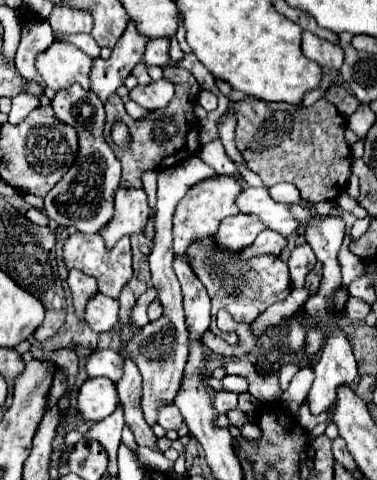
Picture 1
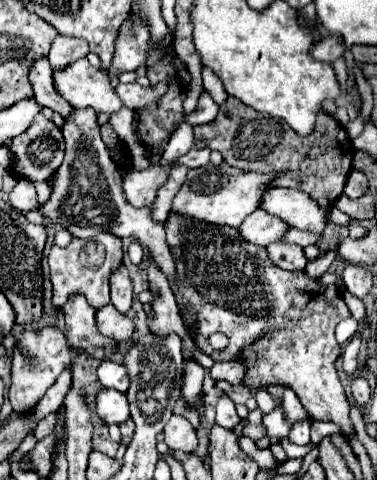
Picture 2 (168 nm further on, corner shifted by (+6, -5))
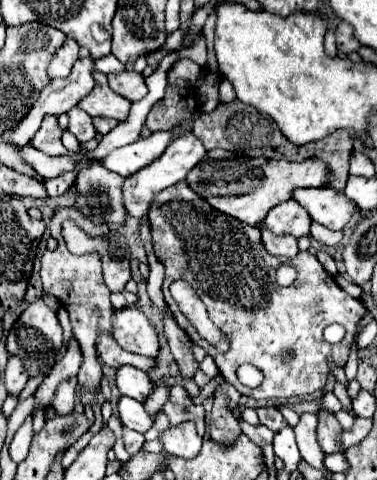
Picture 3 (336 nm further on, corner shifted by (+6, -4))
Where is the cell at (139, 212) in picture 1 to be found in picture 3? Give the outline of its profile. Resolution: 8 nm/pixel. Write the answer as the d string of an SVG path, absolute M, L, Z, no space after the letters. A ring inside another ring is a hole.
M192 133L178 135L178 137L166 147L166 151L162 153L160 159L152 161L150 165L146 165L146 167L142 167L140 171L136 171L136 173L132 173L130 177L126 177L126 183L124 183L124 205L126 205L128 213L130 213L132 217L136 217L136 219L146 217L146 215L148 215L148 207L152 205L152 199L154 199L160 191L164 191L166 187L170 187L170 185L174 185L174 183L186 179L188 171L190 171L196 163L200 163L200 159L202 159L204 155L206 155L206 149L204 149L204 145L200 143L200 139L196 139Z

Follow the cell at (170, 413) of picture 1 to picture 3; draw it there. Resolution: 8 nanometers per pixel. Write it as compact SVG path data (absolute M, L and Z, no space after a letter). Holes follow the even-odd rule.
M180 423L176 427L170 427L166 433L160 435L160 441L164 443L164 451L182 459L192 459L200 453L202 437L196 433L196 427L192 423Z

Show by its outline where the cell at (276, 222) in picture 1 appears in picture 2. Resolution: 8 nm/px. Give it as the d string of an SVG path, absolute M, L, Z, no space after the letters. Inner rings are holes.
M270 188L264 194L264 204L260 206L282 220L288 220L292 228L318 234L324 232L330 216L330 208L318 206L318 202L312 200L306 192L290 188Z

